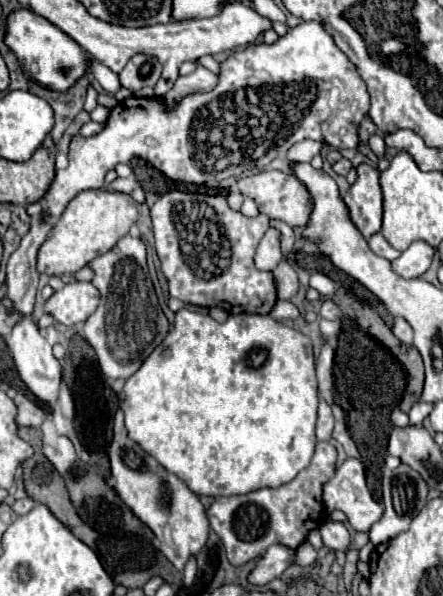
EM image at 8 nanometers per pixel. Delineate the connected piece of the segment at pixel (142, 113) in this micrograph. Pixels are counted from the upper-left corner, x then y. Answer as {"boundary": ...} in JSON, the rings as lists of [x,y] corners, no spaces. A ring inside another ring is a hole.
{"boundary":[[[306,21],[298,27],[288,29],[288,35],[280,37],[274,45],[254,43],[246,49],[238,49],[236,53],[232,53],[222,63],[218,87],[210,93],[194,93],[186,97],[174,111],[166,111],[156,97],[128,97],[120,101],[110,111],[102,133],[94,137],[72,137],[68,151],[68,167],[56,171],[56,177],[46,193],[46,205],[42,207],[42,215],[50,221],[58,221],[66,205],[80,191],[100,189],[108,171],[112,171],[118,163],[130,163],[130,159],[134,157],[142,157],[172,181],[216,185],[222,179],[240,177],[250,169],[266,167],[272,159],[284,157],[294,143],[304,139],[324,141],[338,149],[352,149],[358,145],[360,121],[368,107],[370,95],[354,63],[346,57],[346,53],[342,53],[336,47],[332,35],[322,27],[320,21]],[[198,125],[206,129],[204,145],[198,145]]]}

